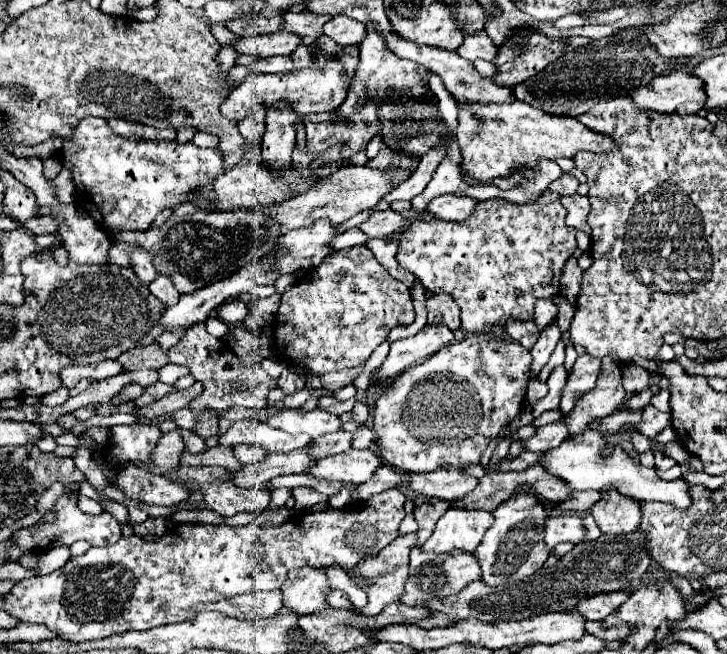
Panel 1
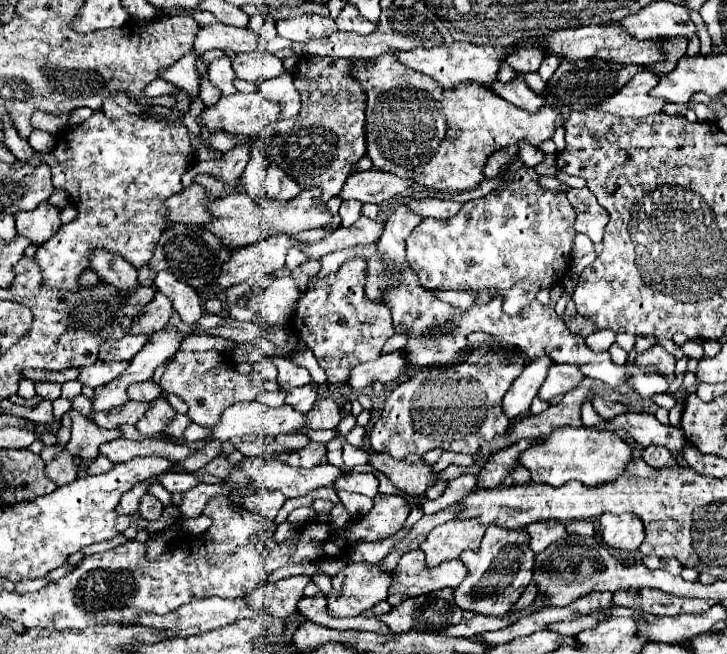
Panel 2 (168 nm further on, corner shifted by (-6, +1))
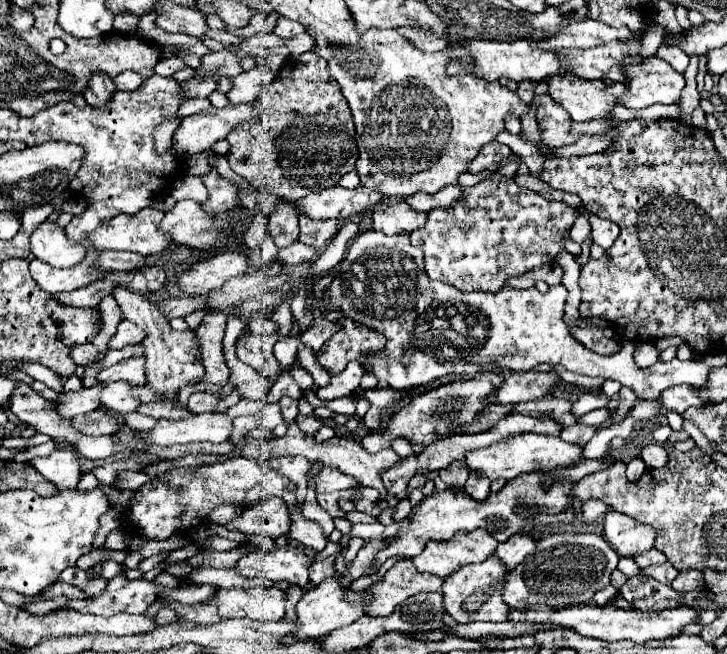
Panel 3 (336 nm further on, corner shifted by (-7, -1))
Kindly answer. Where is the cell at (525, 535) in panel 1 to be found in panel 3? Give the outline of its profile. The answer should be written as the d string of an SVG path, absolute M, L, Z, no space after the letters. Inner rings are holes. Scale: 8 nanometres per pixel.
M490 554L480 564L464 564L458 570L454 570L442 586L444 592L444 608L448 614L458 620L460 624L468 622L506 622L510 618L510 606L502 600L504 594L504 578L510 574L510 570L500 562L496 554Z

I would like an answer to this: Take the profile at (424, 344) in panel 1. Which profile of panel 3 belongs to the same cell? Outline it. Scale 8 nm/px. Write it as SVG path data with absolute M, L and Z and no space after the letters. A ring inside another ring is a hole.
M348 362L348 366L344 368L342 374L332 376L328 386L318 388L316 396L320 400L334 400L334 398L350 396L350 394L354 394L360 388L362 374L364 374L364 368L360 366L360 362Z

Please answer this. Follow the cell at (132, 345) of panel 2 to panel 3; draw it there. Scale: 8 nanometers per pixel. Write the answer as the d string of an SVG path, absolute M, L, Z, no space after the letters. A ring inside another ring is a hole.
M82 344L82 346L76 346L70 354L72 354L72 360L76 364L86 366L86 364L92 364L98 358L98 348L94 344Z

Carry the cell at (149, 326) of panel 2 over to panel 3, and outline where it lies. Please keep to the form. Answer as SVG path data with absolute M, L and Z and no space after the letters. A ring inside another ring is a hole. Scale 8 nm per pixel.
M122 318L122 322L118 324L116 334L114 334L112 340L108 342L108 348L116 348L116 350L120 350L120 348L124 348L124 346L130 346L130 344L138 344L138 342L142 342L144 336L146 336L144 330L140 330L140 328L138 328L136 324L132 324L130 320Z

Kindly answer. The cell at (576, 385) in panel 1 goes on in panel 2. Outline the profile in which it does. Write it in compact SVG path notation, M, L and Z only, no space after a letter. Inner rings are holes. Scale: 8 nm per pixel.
M553 364L547 372L543 386L539 388L539 398L551 400L557 394L565 394L577 388L581 380L583 374L579 372L579 368L575 368L575 364Z

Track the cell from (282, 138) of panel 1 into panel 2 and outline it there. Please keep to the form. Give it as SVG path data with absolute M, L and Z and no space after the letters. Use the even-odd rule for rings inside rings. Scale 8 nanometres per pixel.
M271 164L267 168L267 178L265 178L265 190L267 196L279 202L287 202L293 200L293 196L299 196L301 188L297 182L293 182L281 168L277 168L275 164Z

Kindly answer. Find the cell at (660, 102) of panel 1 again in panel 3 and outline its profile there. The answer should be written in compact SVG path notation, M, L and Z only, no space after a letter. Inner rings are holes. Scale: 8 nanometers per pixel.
M578 76L568 78L546 78L550 84L548 94L558 102L572 120L600 120L608 118L620 98L628 92L628 86L616 82L606 86L602 80L584 80Z

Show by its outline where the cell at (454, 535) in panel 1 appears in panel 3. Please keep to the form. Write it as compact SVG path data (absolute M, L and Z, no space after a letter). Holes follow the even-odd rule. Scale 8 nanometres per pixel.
M484 529L470 533L458 532L456 538L446 542L428 542L422 554L412 558L418 572L446 578L456 566L482 562L496 550L498 542Z

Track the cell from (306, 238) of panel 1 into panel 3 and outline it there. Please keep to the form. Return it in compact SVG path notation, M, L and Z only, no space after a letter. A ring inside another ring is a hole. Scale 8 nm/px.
M226 250L208 260L196 262L190 270L182 272L182 276L178 278L178 286L190 296L200 296L220 290L226 280L242 276L246 272L248 256L240 250Z

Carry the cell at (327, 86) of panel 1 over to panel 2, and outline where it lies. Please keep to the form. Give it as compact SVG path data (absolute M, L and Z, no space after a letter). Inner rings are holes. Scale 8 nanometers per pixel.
M253 92L253 94L231 94L231 96L223 96L215 106L207 106L201 114L203 126L209 128L211 132L223 130L229 134L245 134L245 136L257 136L267 124L281 120L281 108L267 100L261 92Z

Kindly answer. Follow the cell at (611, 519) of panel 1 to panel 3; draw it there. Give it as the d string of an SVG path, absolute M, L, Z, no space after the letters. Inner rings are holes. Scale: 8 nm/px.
M610 510L604 516L604 538L620 556L634 558L654 546L656 534L652 534L650 526Z

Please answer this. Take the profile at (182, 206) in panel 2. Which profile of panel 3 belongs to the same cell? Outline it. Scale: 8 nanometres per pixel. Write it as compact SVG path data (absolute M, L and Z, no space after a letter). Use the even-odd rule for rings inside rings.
M144 208L132 216L118 214L92 234L92 244L102 250L128 250L144 256L158 254L172 244L170 234L158 228L162 218L164 212L156 208Z

